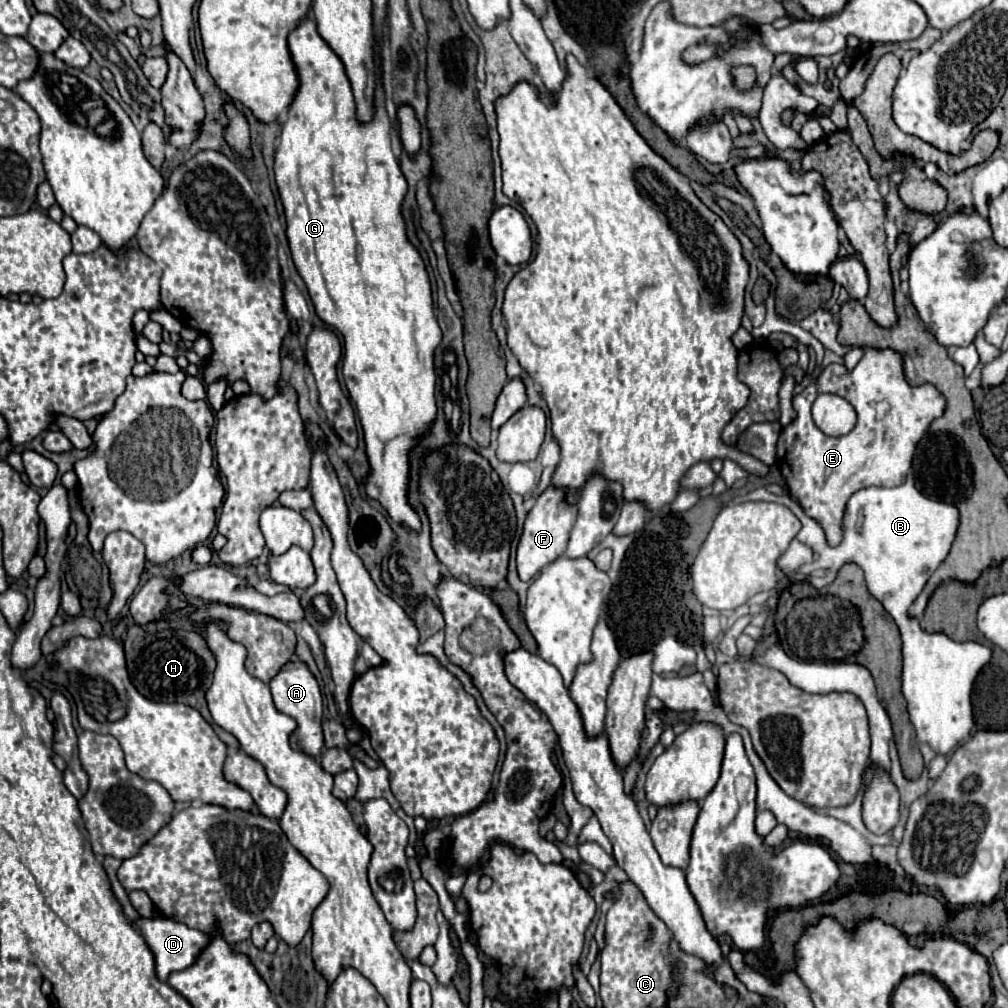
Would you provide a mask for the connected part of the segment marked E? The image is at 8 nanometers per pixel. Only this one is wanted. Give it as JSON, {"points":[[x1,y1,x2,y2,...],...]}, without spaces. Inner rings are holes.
{"points":[[867,348,851,372,843,364,829,364,815,384,793,398,793,408,797,418,779,436,777,466,803,512,821,524,827,544,837,546,849,496,871,484,897,486,905,482,917,442,929,424,943,414,945,398,931,384,911,388,903,376,901,356,895,350],[825,392,833,392,855,406,859,420,849,436,831,438,815,426,811,406]]}

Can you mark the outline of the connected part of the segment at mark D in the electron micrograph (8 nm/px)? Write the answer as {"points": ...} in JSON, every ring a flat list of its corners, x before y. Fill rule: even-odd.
{"points":[[139,918,137,922,133,922,133,926,143,934,145,942,149,944,153,956,155,956,155,970,157,970,157,978,161,982,167,982,167,976,175,970,185,970,187,966,191,966,195,962,195,958,199,956,199,952,207,946,209,942,209,936,195,930,195,928,189,928,181,922,175,922,175,920,169,920,169,918]]}

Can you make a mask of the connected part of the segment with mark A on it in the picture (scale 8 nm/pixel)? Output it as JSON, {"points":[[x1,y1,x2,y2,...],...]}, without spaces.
{"points":[[289,660,287,664,281,666,281,670,273,676,273,680,269,682,271,694,273,694,273,702,275,708,279,712,285,712,289,716,293,716,297,720,297,730,293,732,293,746,311,754,311,756,319,756,321,748,323,748,323,732,321,732,321,714,323,714,323,704,321,704,321,692,319,692,319,684,315,680,315,676,311,674,309,666,301,660]]}

